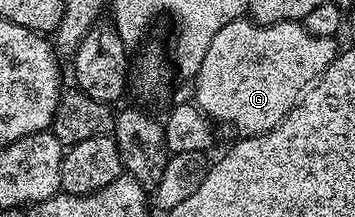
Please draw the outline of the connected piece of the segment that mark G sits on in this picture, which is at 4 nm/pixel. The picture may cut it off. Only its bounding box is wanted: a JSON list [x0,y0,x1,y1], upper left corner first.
[194,17,337,135]

